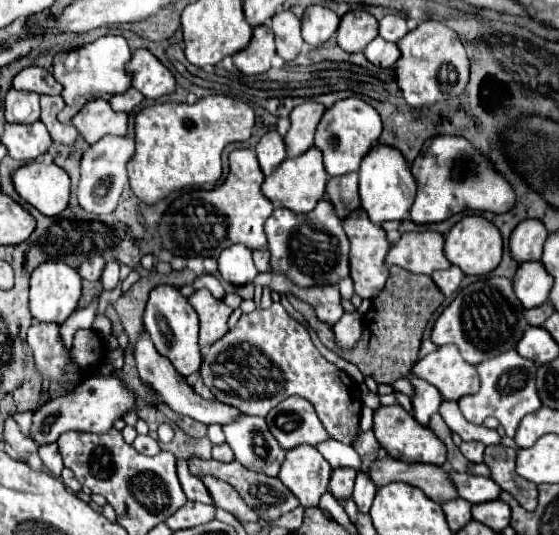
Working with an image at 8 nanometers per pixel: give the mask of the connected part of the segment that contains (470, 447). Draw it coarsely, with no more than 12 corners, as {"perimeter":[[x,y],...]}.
{"perimeter":[[462,442],[462,454],[472,462],[482,462],[482,442]]}

